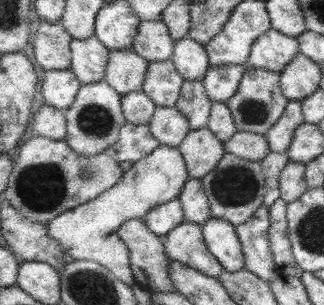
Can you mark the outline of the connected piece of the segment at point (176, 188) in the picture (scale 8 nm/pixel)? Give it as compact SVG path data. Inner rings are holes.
M161 144L146 158L127 166L121 181L102 193L101 197L60 214L46 225L69 260L100 262L108 266L114 276L132 287L136 282L131 267L130 249L118 236L119 228L127 220L144 218L154 207L179 199L190 178L185 155L179 147Z

